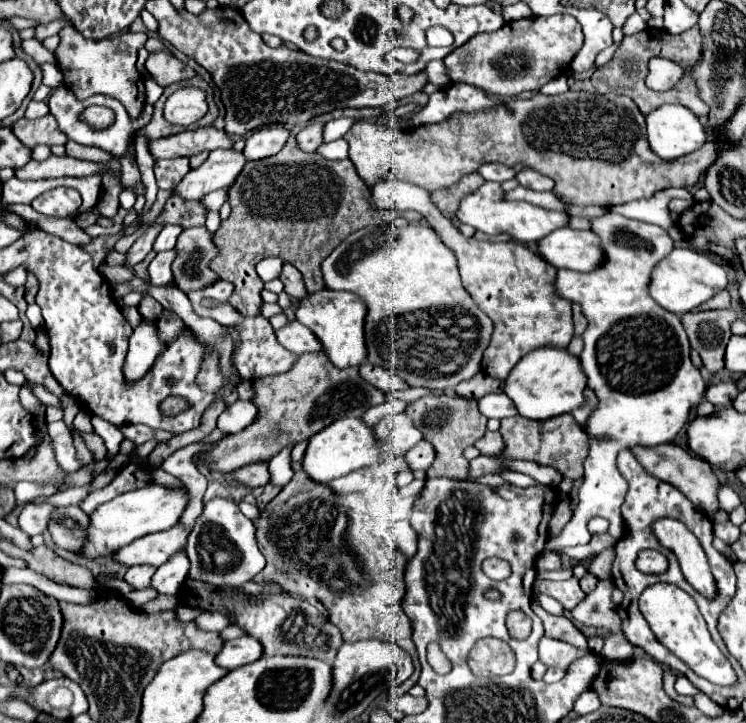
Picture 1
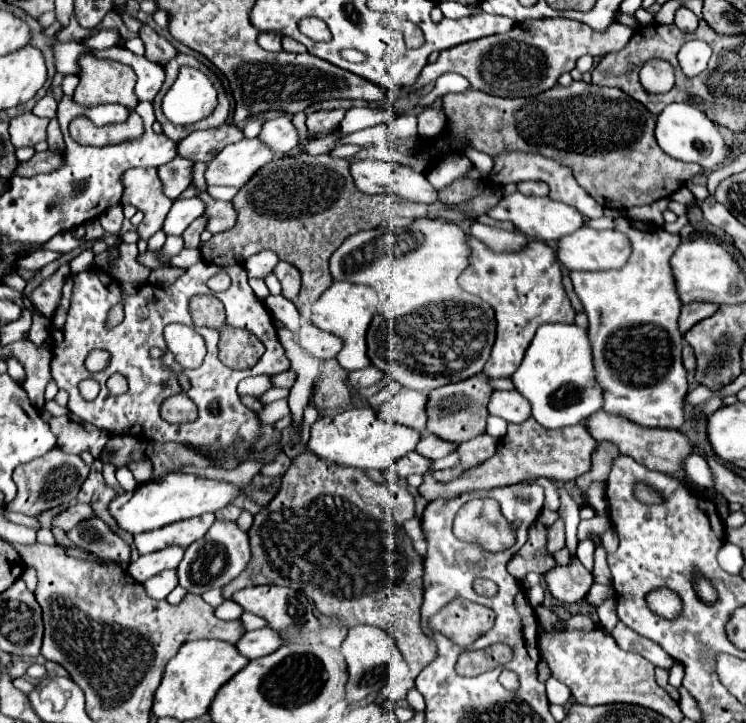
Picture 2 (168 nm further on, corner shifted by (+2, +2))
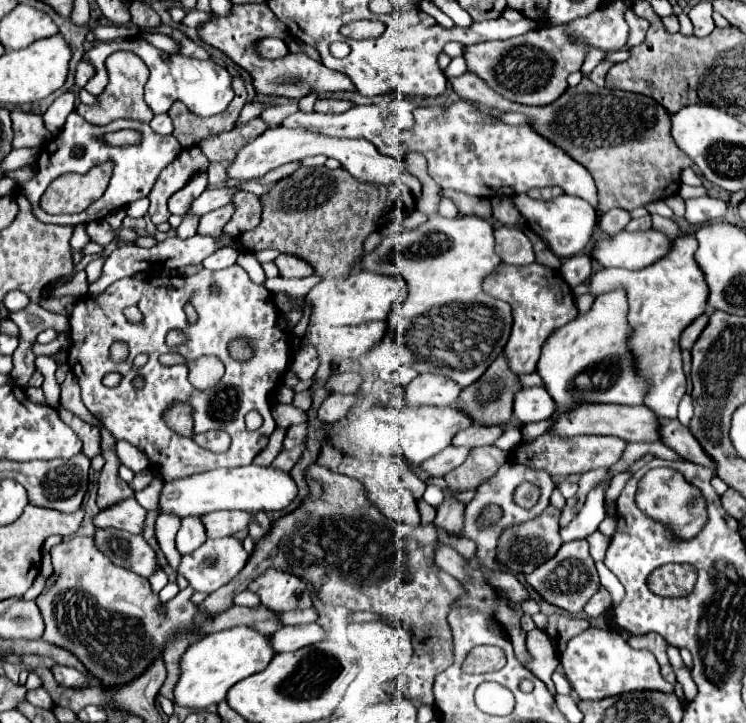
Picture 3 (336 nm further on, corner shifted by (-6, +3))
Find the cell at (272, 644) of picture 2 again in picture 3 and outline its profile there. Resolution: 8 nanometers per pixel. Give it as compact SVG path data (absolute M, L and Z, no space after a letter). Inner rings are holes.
M299 624L299 626L283 626L271 636L273 648L277 652L293 652L303 646L311 646L325 640L325 630L319 624Z

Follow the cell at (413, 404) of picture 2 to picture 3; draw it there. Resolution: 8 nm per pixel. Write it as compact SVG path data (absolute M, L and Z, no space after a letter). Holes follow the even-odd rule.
M419 374L407 388L405 388L405 404L409 406L449 406L455 404L461 386L451 378L439 374Z

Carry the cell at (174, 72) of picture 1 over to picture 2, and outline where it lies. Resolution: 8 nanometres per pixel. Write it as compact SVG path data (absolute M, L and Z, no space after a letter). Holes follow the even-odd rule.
M143 25L143 27L141 27L139 37L141 37L143 43L145 43L145 57L147 57L149 61L161 65L161 67L167 65L167 63L177 55L175 47L173 47L167 39L163 39L161 35L157 35L149 25Z

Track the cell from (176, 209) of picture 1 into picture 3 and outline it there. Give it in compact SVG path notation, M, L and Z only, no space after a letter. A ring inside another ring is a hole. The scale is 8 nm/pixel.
M239 192L233 200L235 216L225 224L225 234L239 236L261 222L261 198L249 192Z

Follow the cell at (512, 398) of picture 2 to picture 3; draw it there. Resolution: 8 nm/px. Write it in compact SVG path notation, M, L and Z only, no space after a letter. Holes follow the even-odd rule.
M541 386L523 388L515 394L515 410L513 416L525 424L541 422L555 412L555 402L549 392Z

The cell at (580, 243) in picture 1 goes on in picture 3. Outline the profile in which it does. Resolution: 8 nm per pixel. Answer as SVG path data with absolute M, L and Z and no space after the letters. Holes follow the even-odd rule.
M649 228L645 232L621 232L595 244L593 256L605 268L619 266L627 270L641 270L665 258L673 248L673 238L665 232Z

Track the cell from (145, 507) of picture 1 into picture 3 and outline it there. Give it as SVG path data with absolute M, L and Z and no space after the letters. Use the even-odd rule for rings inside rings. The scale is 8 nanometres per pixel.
M249 464L243 468L217 468L211 472L181 478L165 484L161 492L161 512L185 516L205 516L215 510L245 510L245 512L273 512L287 508L297 496L297 484L291 474L273 468Z

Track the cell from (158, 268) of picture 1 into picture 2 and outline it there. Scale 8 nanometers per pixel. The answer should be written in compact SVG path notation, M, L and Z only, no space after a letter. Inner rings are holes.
M167 237L165 245L159 249L159 251L161 251L161 257L159 257L159 259L163 259L165 267L169 267L169 259L171 259L179 249L183 249L183 239L181 239L181 237Z

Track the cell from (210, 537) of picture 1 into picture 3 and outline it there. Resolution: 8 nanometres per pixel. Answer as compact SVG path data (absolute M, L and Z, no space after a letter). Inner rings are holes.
M227 536L227 538L219 538L219 540L207 540L203 546L199 546L193 554L185 554L181 558L181 564L179 564L179 574L189 582L189 586L195 590L195 592L205 592L205 594L211 594L215 592L217 588L225 586L227 582L231 582L239 570L247 564L247 558L249 554L243 550L241 542L233 536Z

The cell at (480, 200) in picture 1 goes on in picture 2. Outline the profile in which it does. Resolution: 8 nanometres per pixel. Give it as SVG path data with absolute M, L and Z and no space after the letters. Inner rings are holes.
M519 191L509 197L503 197L493 209L487 211L487 214L495 221L511 221L515 229L521 231L523 235L545 241L545 243L557 241L559 237L569 235L583 225L583 217L575 207L569 207L561 201L553 201L549 197L527 197L527 195L521 195Z

